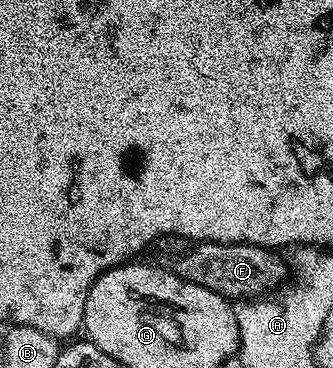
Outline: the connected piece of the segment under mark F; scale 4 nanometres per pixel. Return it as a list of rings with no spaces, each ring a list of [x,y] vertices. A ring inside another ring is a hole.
[[[200,241],[192,244],[185,255],[174,258],[173,271],[181,279],[197,283],[197,287],[205,287],[228,299],[258,299],[278,290],[288,280],[288,264],[286,267],[279,256],[278,252],[264,249],[261,245]]]

